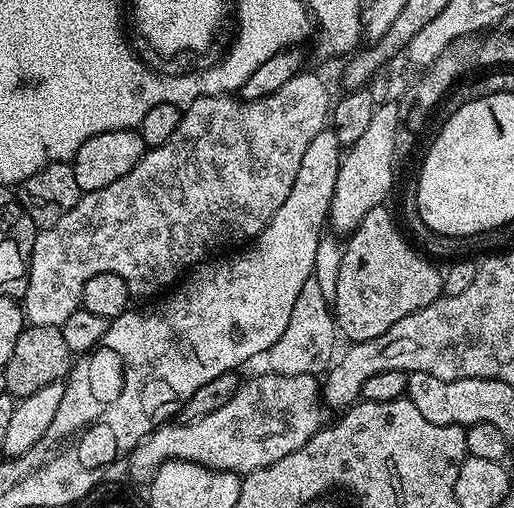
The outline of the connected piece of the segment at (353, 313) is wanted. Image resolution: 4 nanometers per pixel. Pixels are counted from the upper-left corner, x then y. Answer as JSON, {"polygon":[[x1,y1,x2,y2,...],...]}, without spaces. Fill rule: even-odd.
{"polygon":[[383,206,368,210,364,222,349,233,350,241,345,241,342,249,332,311,337,331,341,335,343,332,350,342,383,336,400,318,427,308,443,295,442,272,434,269,431,261,402,237,388,209]]}

